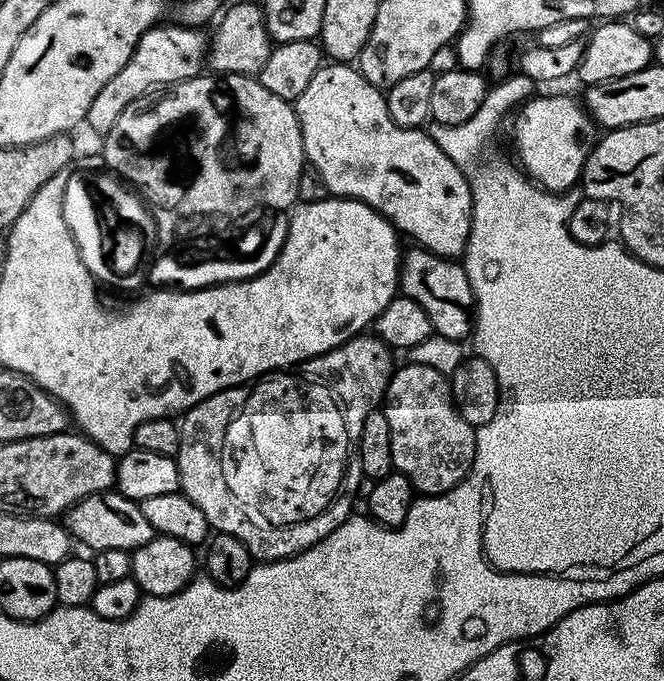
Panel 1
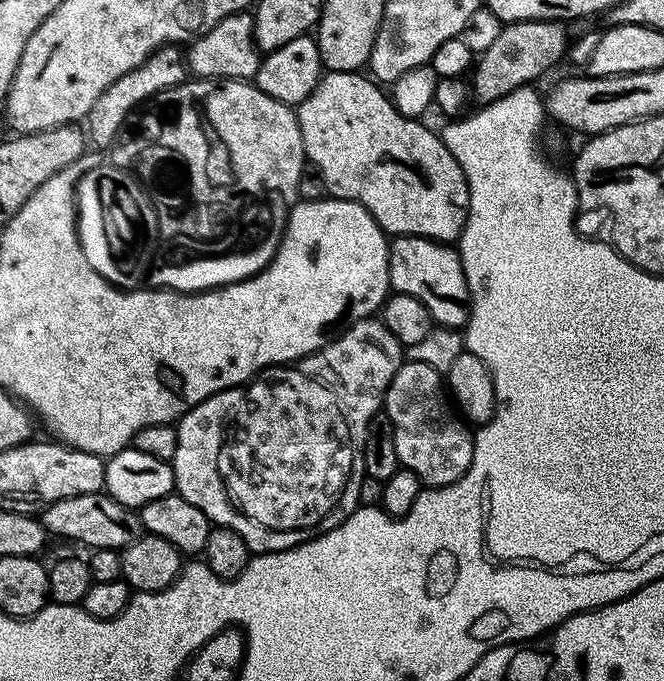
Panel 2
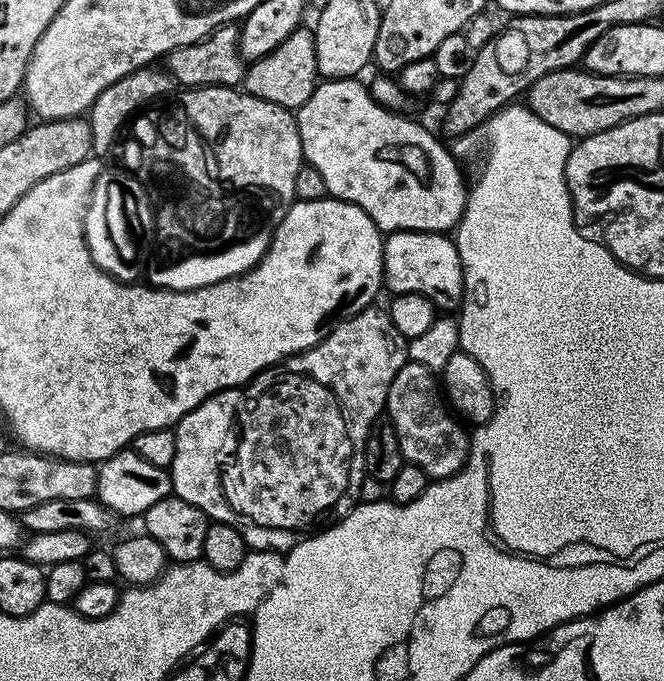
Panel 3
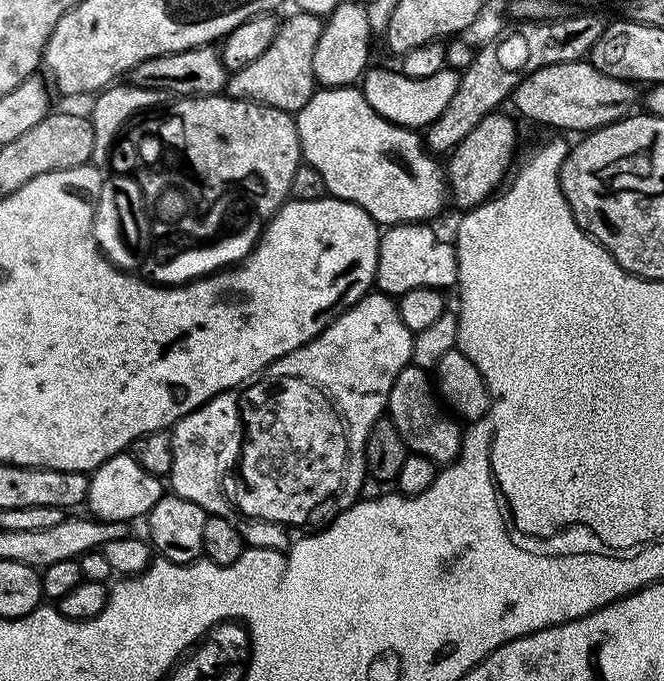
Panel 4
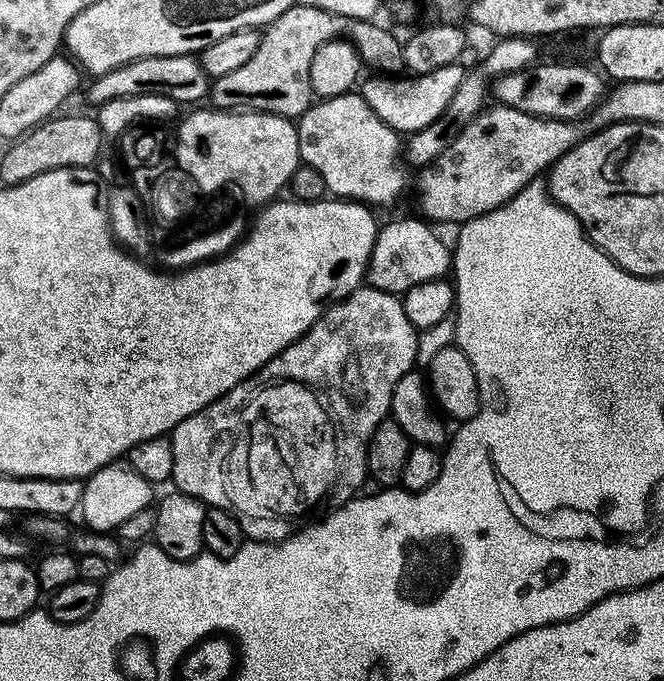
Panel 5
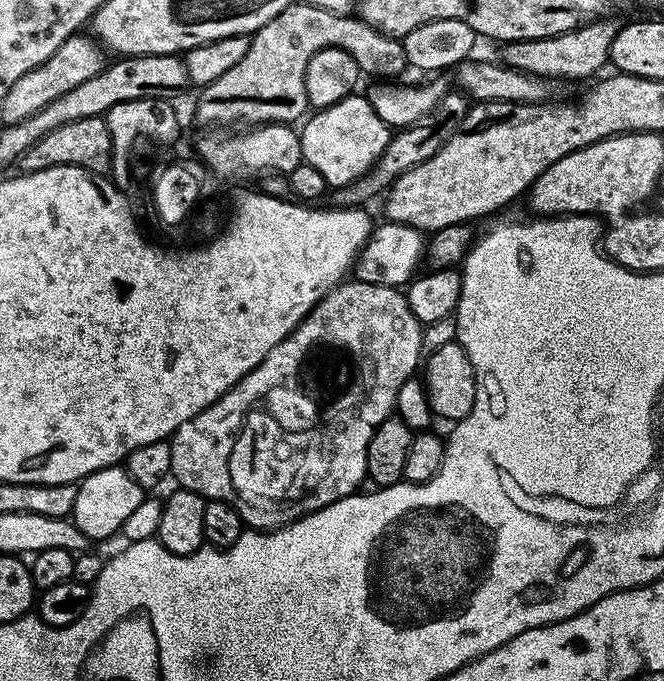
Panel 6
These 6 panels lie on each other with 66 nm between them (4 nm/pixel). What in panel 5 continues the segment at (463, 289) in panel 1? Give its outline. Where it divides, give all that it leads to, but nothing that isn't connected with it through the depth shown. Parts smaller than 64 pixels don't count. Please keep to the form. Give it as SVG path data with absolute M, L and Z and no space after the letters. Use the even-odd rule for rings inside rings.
M423 218L392 220L376 233L376 241L368 259L367 283L377 292L403 294L418 282L442 280L449 275L453 253L436 237L431 223Z

